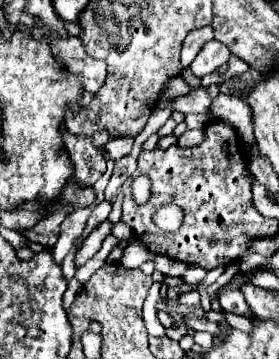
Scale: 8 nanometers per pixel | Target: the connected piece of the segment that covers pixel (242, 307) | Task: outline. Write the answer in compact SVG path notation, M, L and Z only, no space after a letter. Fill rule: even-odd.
M225 288L219 292L219 304L223 310L227 312L233 312L233 314L245 314L249 312L249 304L245 302L243 294L239 290L231 290L231 288Z

